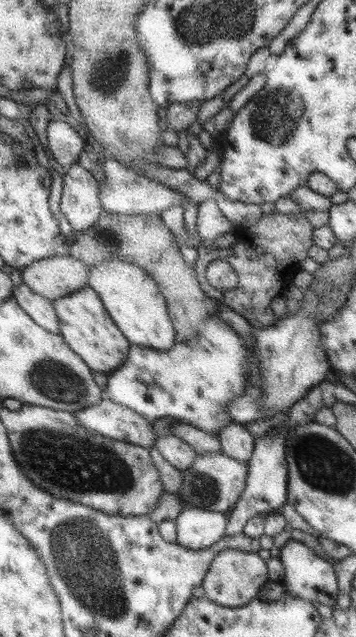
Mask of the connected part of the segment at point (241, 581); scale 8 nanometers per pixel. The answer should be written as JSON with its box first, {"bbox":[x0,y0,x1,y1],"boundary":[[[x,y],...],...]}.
{"bbox":[203,550,268,607],"boundary":[[[221,550],[213,556],[203,576],[203,597],[223,607],[241,607],[256,598],[259,589],[268,578],[266,561],[257,554],[241,550]]]}

